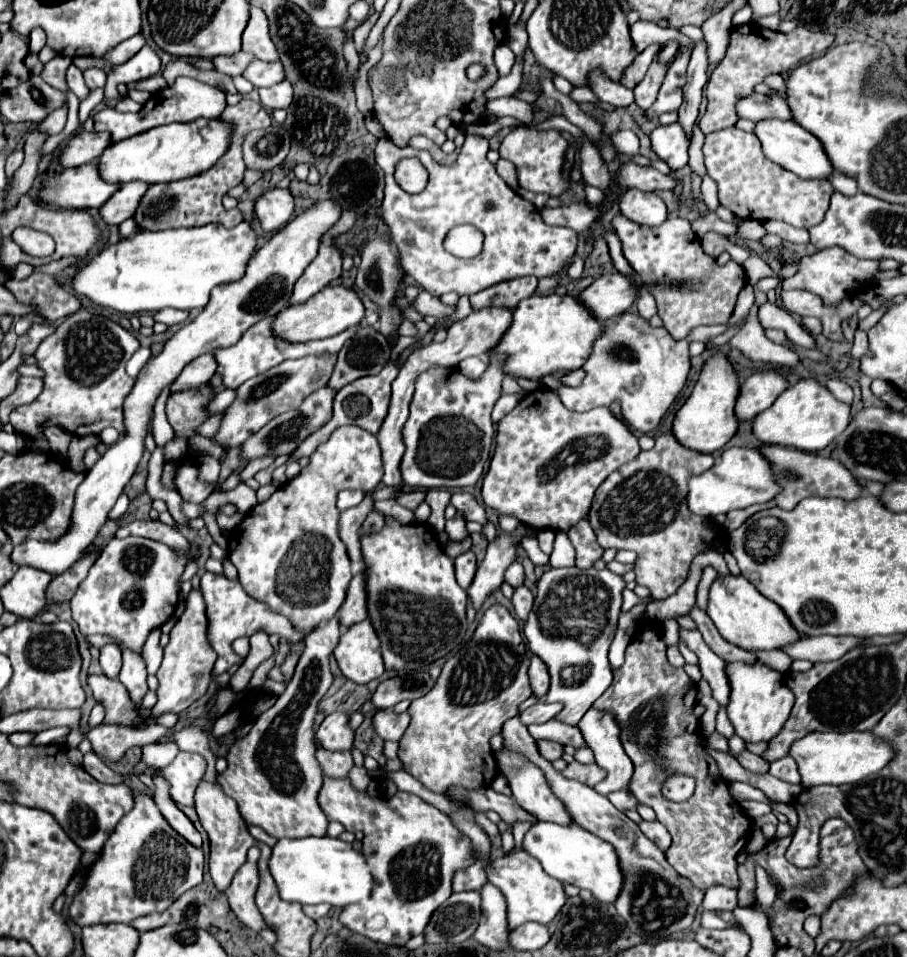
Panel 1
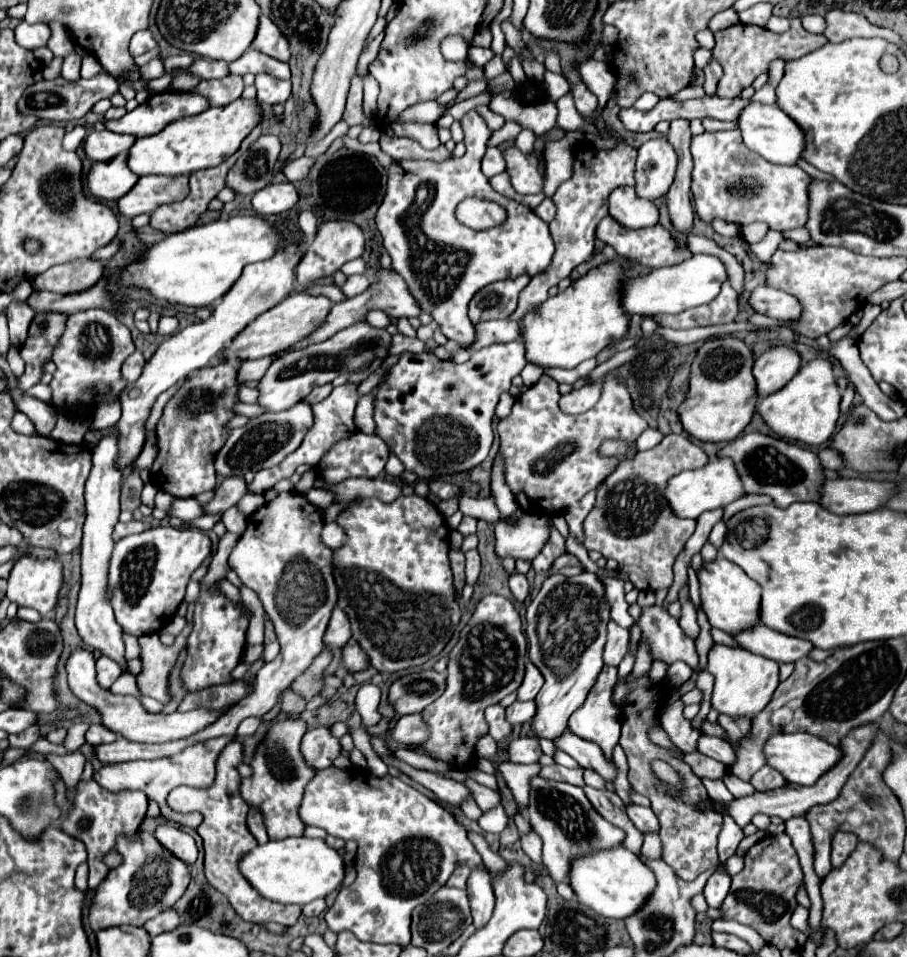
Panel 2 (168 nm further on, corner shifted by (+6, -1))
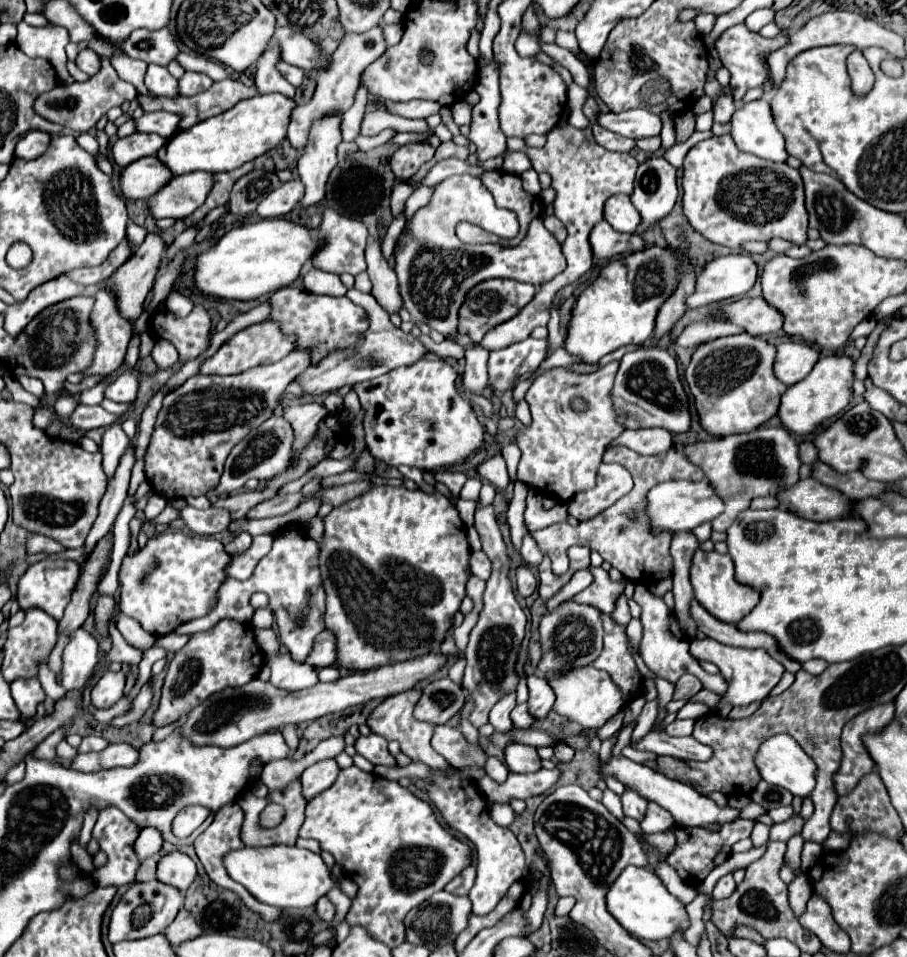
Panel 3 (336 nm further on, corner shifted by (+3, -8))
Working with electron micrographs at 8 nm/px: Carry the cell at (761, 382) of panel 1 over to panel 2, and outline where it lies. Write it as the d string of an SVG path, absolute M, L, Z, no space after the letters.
M787 345L769 347L761 357L757 357L753 373L757 379L759 397L771 395L785 387L789 379L799 371L801 355Z

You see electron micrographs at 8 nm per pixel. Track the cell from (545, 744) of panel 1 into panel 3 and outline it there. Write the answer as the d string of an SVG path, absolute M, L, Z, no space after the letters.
M510 742L506 746L504 762L512 772L536 772L538 768L542 768L536 748L520 742Z

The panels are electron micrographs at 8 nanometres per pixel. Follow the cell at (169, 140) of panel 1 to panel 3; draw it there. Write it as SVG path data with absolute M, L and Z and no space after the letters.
M282 94L252 96L218 116L212 116L188 130L176 132L166 142L166 146L158 150L156 156L174 176L198 170L210 174L230 172L234 168L240 168L244 162L272 150L286 138L286 122L290 122L292 108L294 102L290 98L282 98Z

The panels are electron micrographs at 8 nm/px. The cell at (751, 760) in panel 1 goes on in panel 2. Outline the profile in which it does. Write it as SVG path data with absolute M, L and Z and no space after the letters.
M701 735L701 737L699 737L699 743L697 743L697 751L699 751L701 755L707 755L707 757L711 757L711 759L721 761L723 765L731 765L731 763L735 761L735 751L733 751L733 747L731 747L727 741L719 739L719 737Z

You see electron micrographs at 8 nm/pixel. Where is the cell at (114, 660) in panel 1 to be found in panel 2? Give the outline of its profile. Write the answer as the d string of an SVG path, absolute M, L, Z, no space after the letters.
M105 655L101 659L97 659L97 683L103 689L109 689L113 685L113 681L121 675L121 667L119 663L115 663L113 659L107 659Z

